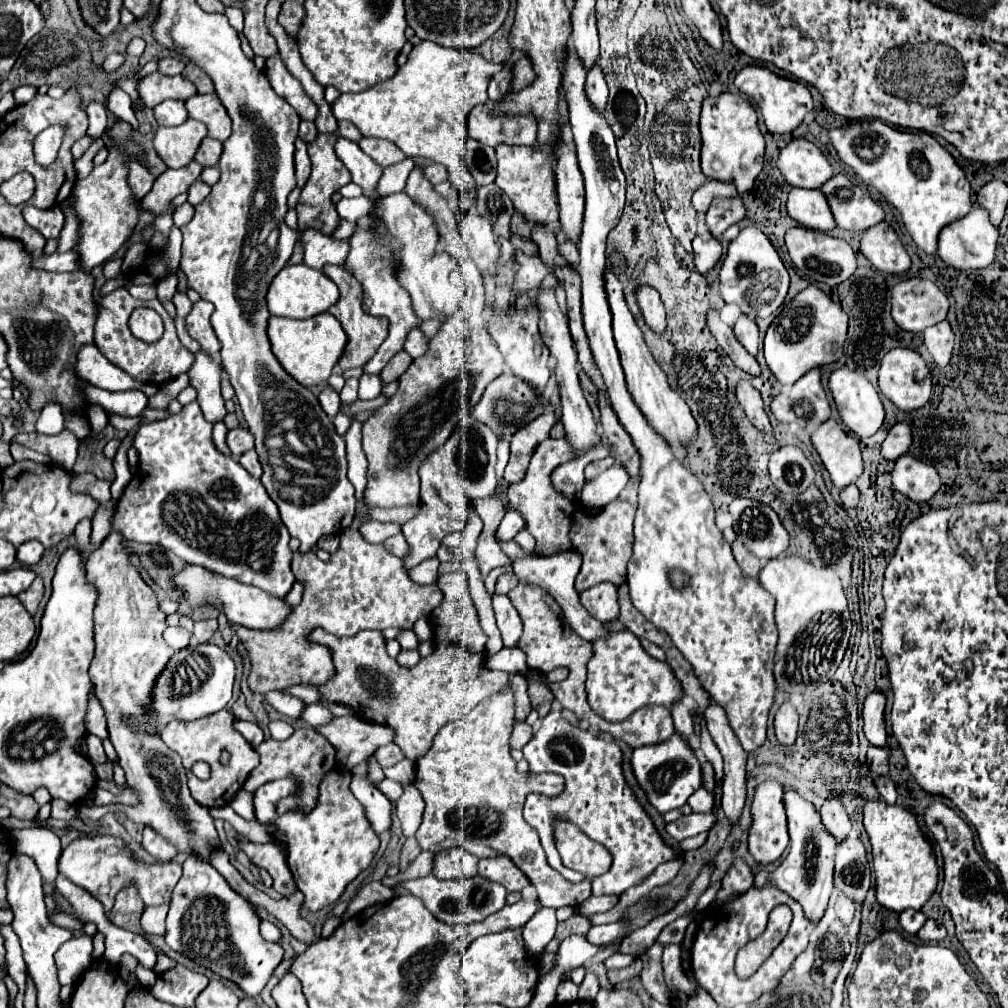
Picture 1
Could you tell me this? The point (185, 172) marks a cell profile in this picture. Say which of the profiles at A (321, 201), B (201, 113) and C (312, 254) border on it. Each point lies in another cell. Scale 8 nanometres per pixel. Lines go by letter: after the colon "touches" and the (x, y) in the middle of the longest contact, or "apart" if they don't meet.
A: apart
B: apart
C: apart

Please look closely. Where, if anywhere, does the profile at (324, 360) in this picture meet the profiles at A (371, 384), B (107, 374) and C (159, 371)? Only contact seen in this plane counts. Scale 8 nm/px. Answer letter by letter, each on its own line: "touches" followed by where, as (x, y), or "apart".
A: apart
B: apart
C: apart

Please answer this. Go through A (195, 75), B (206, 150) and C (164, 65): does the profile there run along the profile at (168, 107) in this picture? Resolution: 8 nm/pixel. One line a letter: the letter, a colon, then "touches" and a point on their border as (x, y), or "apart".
A: apart
B: apart
C: apart

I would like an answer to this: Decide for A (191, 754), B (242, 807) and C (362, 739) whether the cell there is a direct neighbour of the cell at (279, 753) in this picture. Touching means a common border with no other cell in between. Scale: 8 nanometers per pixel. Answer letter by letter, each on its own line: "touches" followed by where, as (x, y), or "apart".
A: touches (254, 767)
B: touches (246, 791)
C: touches (330, 744)

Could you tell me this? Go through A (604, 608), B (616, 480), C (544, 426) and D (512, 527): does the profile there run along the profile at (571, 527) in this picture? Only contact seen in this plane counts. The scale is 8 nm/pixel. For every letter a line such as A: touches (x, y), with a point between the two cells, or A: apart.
A: touches (599, 584)
B: touches (611, 500)
C: touches (528, 463)
D: touches (519, 513)

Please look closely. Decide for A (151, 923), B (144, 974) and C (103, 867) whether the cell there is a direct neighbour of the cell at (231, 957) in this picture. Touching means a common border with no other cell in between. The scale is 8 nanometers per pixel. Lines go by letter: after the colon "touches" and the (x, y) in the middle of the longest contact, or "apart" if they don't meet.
A: touches (166, 920)
B: apart
C: touches (176, 884)

